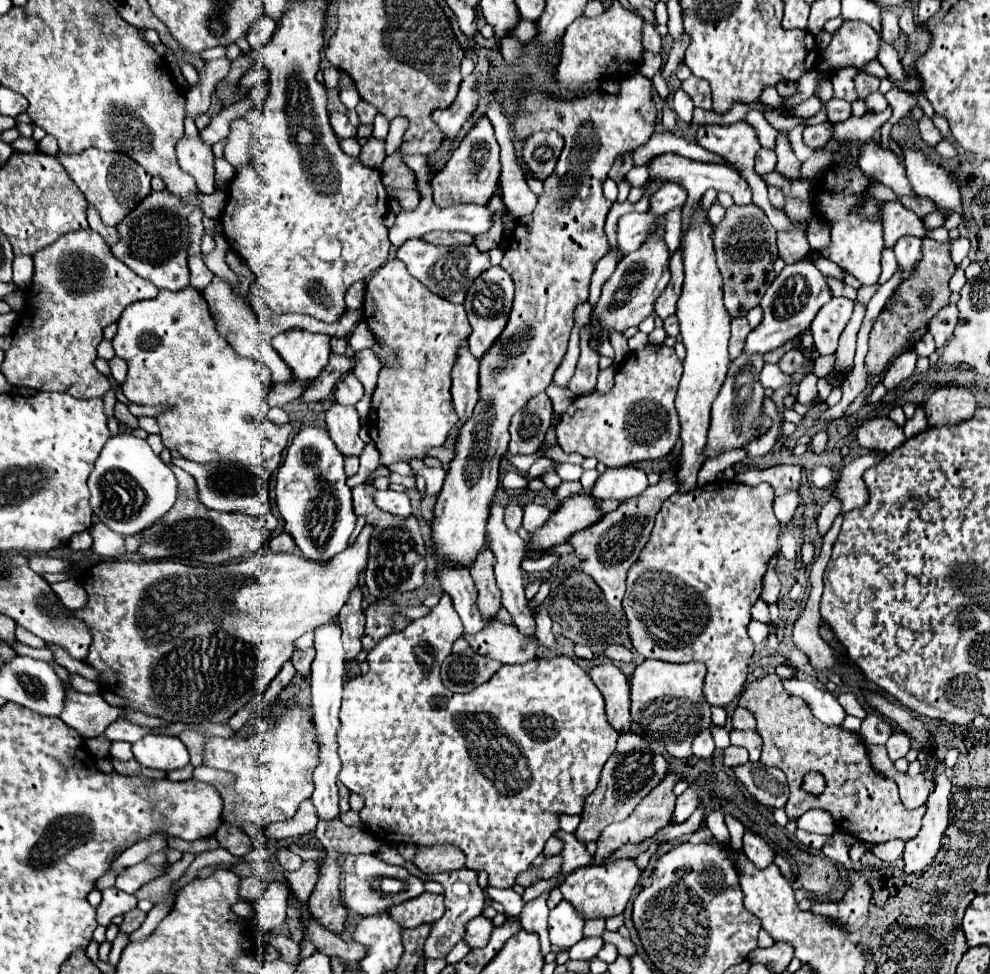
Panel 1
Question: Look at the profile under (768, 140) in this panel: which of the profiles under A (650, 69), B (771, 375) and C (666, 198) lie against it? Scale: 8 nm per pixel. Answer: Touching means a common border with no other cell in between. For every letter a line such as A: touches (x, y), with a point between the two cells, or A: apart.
A: apart
B: apart
C: apart

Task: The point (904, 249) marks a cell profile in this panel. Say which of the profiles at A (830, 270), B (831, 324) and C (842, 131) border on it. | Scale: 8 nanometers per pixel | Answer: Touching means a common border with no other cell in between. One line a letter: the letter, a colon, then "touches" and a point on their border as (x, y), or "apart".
A: apart
B: apart
C: apart

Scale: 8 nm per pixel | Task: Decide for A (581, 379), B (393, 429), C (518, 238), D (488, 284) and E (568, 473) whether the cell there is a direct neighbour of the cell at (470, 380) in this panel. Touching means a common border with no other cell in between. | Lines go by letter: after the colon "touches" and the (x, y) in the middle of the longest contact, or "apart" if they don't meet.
A: apart
B: touches (451, 385)
C: touches (479, 395)
D: touches (470, 352)
E: apart

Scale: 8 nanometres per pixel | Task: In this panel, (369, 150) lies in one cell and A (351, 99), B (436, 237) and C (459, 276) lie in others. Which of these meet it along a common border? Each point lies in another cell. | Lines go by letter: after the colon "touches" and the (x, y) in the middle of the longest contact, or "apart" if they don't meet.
A: apart
B: apart
C: apart

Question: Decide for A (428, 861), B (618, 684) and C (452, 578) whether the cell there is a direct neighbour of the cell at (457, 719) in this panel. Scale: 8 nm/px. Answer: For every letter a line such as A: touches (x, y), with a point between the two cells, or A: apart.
A: touches (448, 843)
B: touches (604, 703)
C: touches (455, 611)

